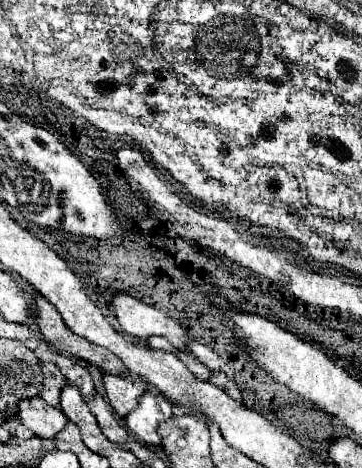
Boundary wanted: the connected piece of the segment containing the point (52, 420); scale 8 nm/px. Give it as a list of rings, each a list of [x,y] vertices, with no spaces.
[[[41,397],[21,401],[17,417],[27,429],[31,429],[41,439],[53,439],[69,423],[69,419],[63,415],[61,409],[51,407]]]

